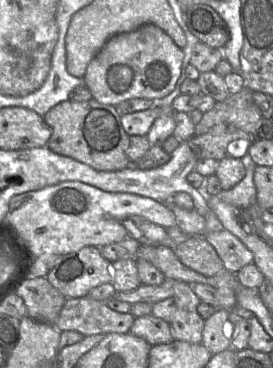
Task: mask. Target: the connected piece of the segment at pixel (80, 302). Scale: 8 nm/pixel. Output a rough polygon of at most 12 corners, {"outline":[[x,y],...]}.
{"outline":[[88,295],[66,298],[54,326],[128,333],[135,316]]}

